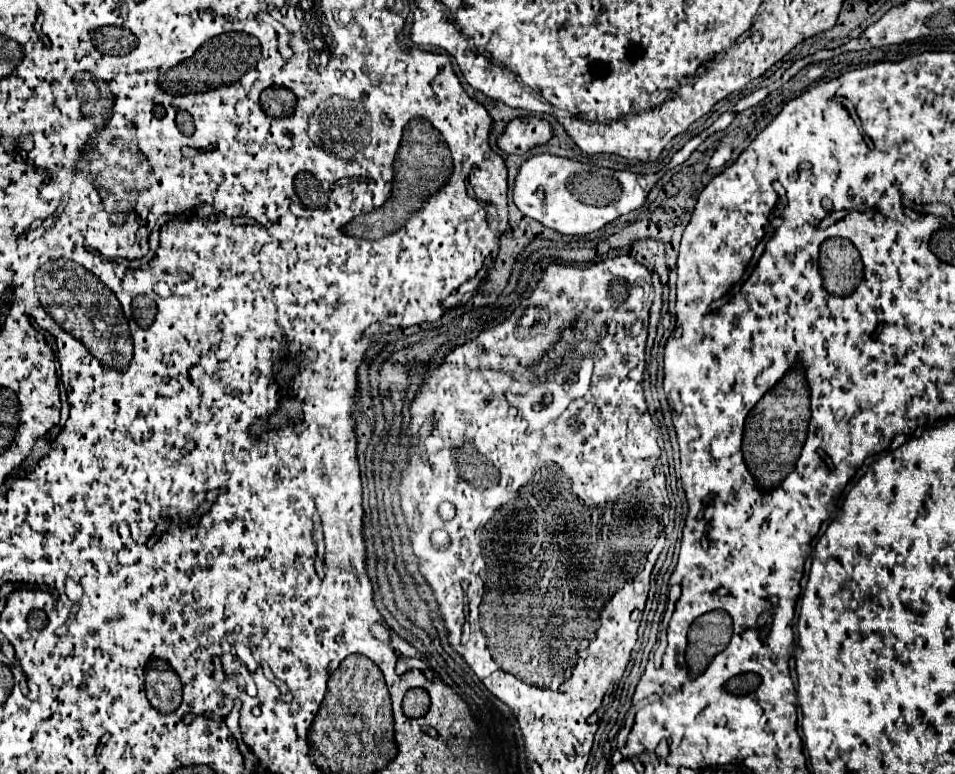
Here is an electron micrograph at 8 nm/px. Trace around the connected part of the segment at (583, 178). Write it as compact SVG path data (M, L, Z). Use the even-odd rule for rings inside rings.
M538 154L522 164L516 176L514 202L522 214L560 234L590 234L642 207L649 192L648 178L644 174L596 168L552 154Z

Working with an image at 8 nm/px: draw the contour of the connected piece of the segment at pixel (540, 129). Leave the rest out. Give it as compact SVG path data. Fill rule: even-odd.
M534 116L514 118L504 134L498 138L498 146L506 154L526 154L534 146L540 146L552 138L552 126L548 120L540 120Z

